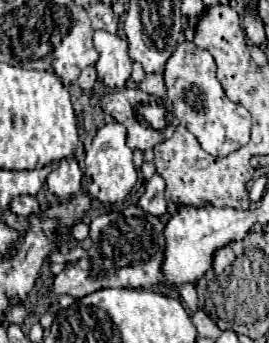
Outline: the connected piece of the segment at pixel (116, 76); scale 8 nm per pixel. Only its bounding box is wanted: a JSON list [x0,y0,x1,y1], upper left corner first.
[94,31,132,89]

